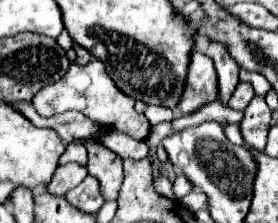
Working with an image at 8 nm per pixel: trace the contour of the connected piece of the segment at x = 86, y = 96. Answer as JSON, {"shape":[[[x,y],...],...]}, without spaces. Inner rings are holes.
{"shape":[[[90,60],[90,64],[86,64],[86,66],[72,64],[64,76],[64,88],[60,88],[58,84],[50,84],[36,92],[36,96],[32,98],[32,104],[40,116],[54,116],[58,112],[78,110],[78,112],[86,114],[88,118],[96,120],[98,124],[102,124],[104,128],[126,132],[134,140],[146,140],[151,129],[151,124],[146,120],[146,116],[138,114],[132,108],[132,98],[116,88],[116,84],[106,74],[104,64],[100,64],[100,60]]]}

